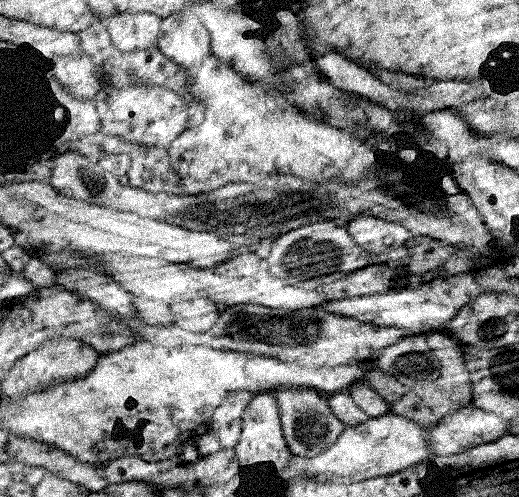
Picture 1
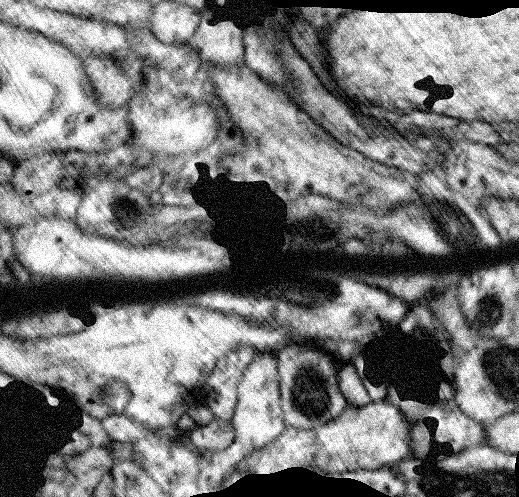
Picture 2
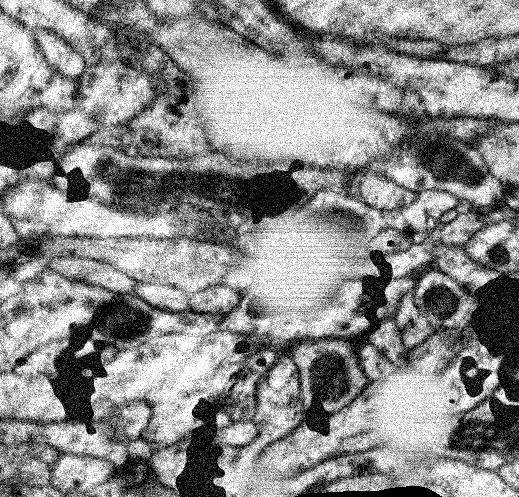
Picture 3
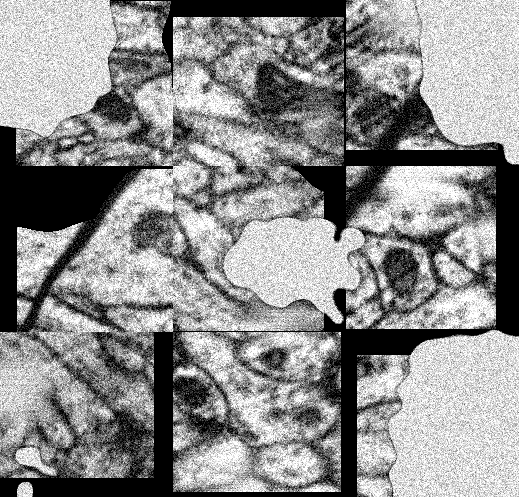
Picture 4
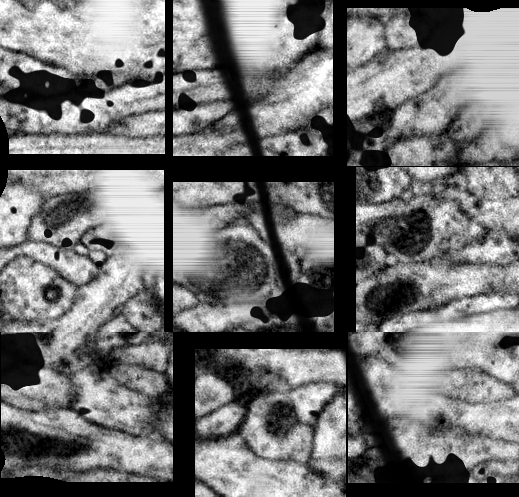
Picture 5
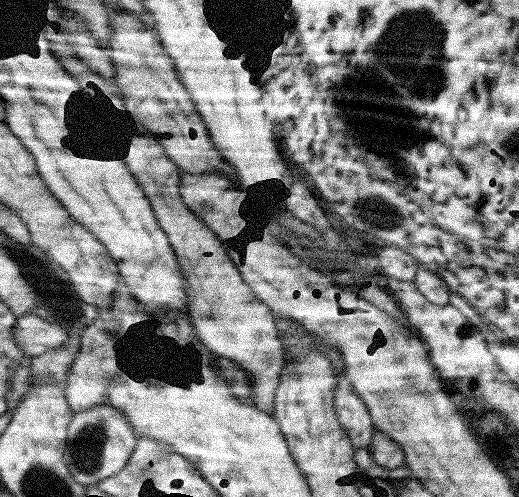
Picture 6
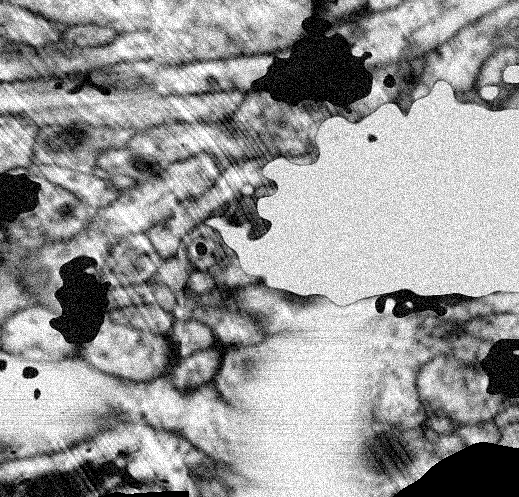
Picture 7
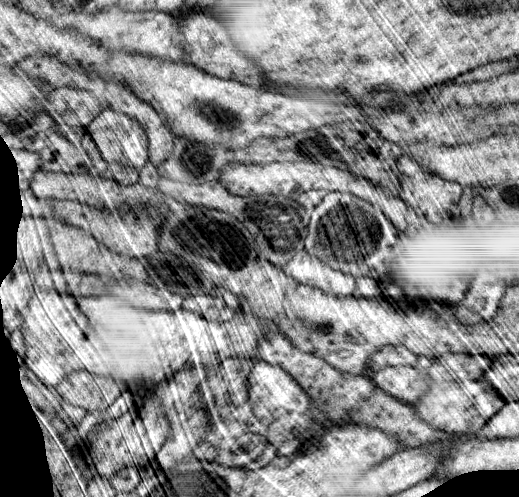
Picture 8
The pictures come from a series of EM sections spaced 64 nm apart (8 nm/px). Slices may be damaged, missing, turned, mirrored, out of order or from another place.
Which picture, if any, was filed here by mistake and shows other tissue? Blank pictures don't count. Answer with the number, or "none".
6

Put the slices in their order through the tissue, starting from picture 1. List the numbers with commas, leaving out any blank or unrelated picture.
1, 2, 3, 4, 5, 7, 8

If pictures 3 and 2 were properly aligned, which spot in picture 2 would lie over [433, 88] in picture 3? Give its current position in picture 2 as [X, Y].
[456, 161]

